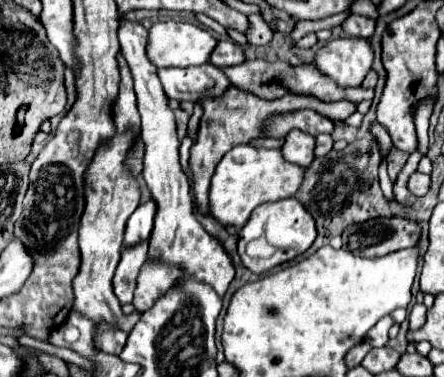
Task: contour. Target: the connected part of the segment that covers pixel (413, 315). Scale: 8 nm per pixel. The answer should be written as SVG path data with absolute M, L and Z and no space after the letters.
M415 304L409 315L409 329L417 330L421 328L426 321L427 308L424 304Z

